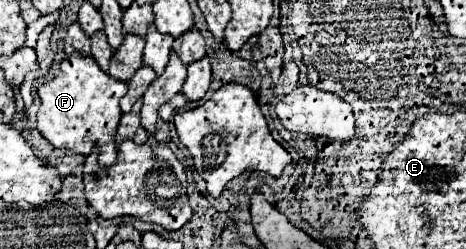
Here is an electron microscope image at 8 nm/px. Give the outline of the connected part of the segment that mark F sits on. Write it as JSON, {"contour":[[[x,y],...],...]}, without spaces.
{"contour":[[[72,52],[60,62],[60,72],[50,82],[38,88],[40,110],[38,110],[38,130],[56,148],[68,148],[76,154],[90,154],[94,142],[100,148],[104,162],[110,166],[116,162],[116,128],[122,116],[120,98],[126,94],[128,86],[116,82],[110,74],[100,70],[92,56],[82,56]]]}

